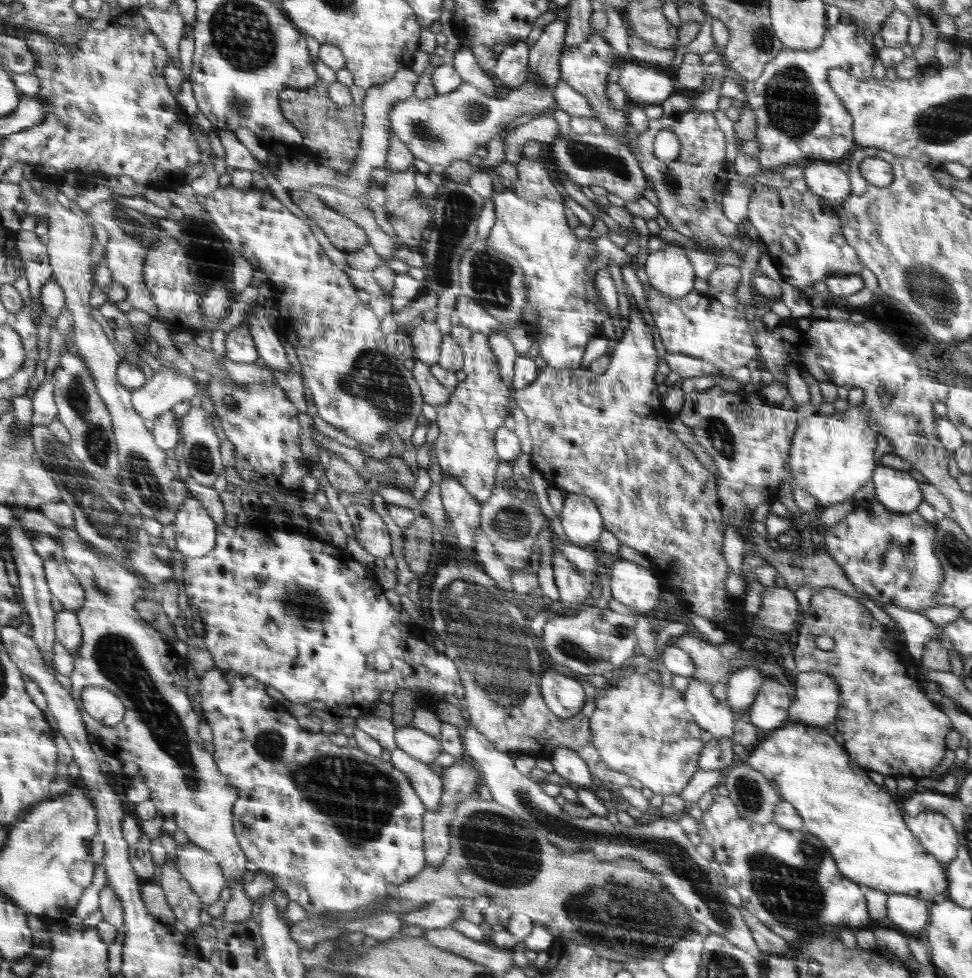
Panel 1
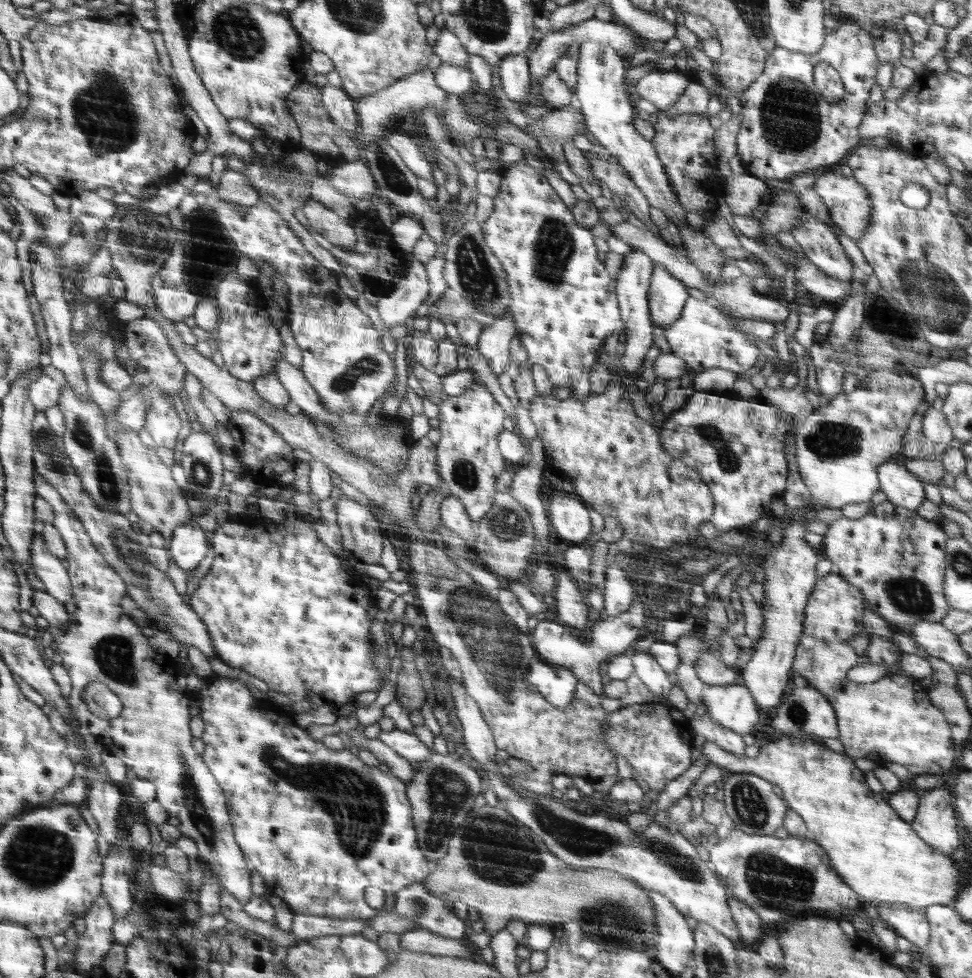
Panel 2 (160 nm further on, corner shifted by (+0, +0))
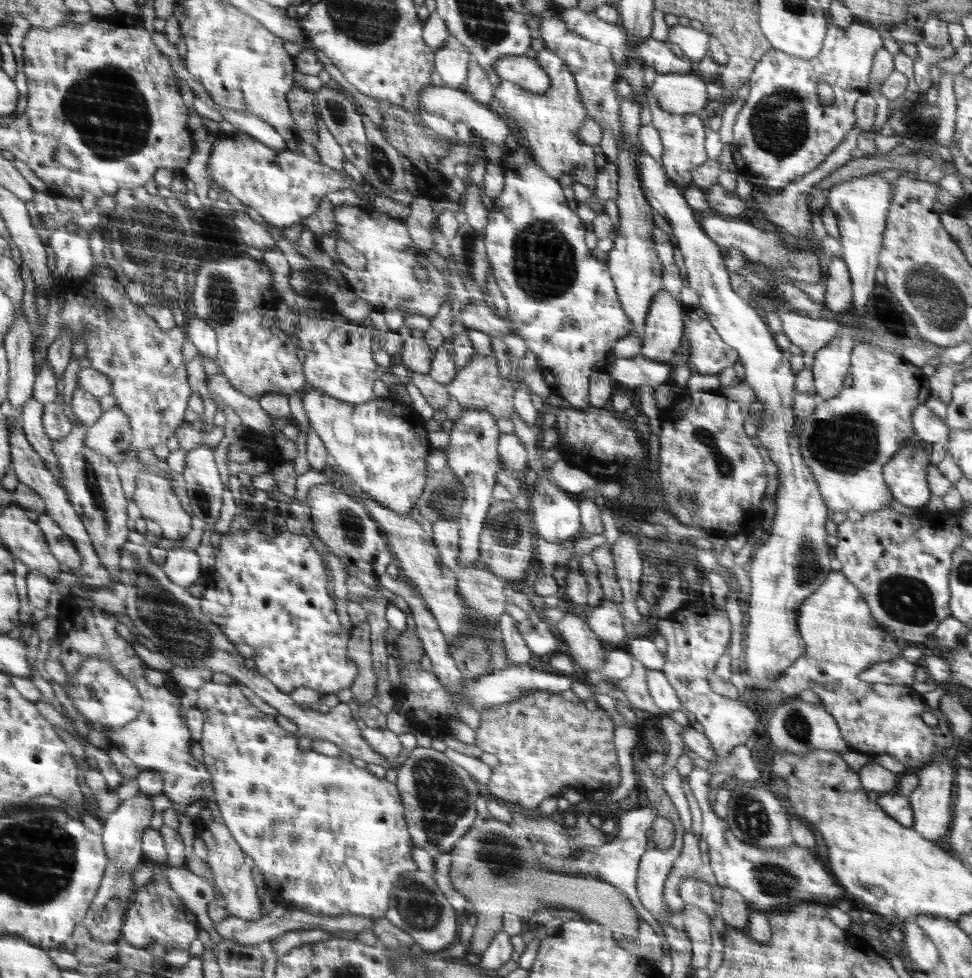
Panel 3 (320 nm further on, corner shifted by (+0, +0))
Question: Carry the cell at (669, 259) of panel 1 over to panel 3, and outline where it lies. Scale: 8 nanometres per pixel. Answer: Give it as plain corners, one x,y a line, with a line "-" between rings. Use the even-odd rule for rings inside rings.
662,289
652,300
641,330
641,352
650,361
668,363
676,351
682,351
685,329
682,302

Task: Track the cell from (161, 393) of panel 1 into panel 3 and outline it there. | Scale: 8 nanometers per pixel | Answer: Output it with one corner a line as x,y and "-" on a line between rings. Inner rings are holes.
117,406
110,408
110,410
104,410
99,421
89,427
88,435
84,441
86,441
88,448
102,456
116,456
119,452
128,451
131,441
129,418

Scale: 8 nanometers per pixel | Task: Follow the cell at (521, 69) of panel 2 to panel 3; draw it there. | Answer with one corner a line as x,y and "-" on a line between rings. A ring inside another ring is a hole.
548,48
542,49
535,59
538,64
548,73
551,80
551,87
544,91
543,93
532,92
531,89
526,89
522,85
514,84
513,82
508,82
507,80
502,80
501,83
493,89
493,98
488,104
491,110
494,110
497,115
504,121
506,121
508,127
508,120
511,119
515,122
515,126
519,130
514,130
510,128
510,134
521,132
523,134
521,138
518,139
516,136
511,136
511,143
514,147
524,147
530,152
534,152
534,159
538,161
544,171
555,177
557,180
567,172
573,172
573,180
575,182
580,182
582,186
586,186
590,192
594,192
592,198
596,197
596,173
598,169
594,163
594,151
590,145
584,144
579,139
579,130
582,123
585,121
587,116
587,110
582,102
578,87
576,86
574,76
568,70
567,64
563,61
563,57
560,57
557,53
552,52

